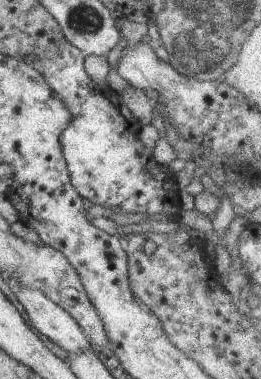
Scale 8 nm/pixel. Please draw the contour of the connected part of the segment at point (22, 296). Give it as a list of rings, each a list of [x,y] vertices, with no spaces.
[[[18,284],[16,296],[24,306],[31,324],[68,354],[92,350],[77,321],[41,290]]]

